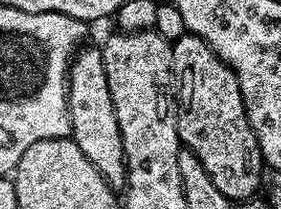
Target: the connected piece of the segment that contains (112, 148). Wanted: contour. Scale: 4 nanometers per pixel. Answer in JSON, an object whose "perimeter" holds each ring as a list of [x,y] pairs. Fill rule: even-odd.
{"perimeter":[[[81,48],[68,66],[68,110],[72,123],[70,136],[78,143],[82,155],[86,155],[86,159],[90,159],[94,167],[98,167],[100,174],[113,189],[123,190],[128,180],[128,166],[124,163],[122,135],[114,103],[110,99],[104,55],[99,48]]]}

